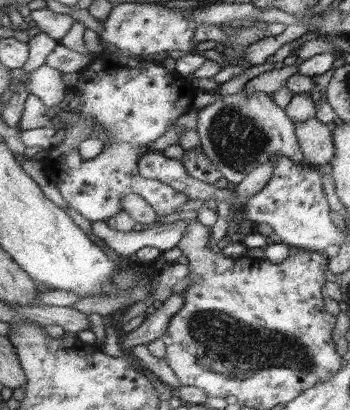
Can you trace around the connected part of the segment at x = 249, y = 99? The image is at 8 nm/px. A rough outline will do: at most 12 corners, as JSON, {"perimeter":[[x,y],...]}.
{"perimeter":[[265,92],[199,109],[202,150],[239,184],[274,154],[309,169]]}

